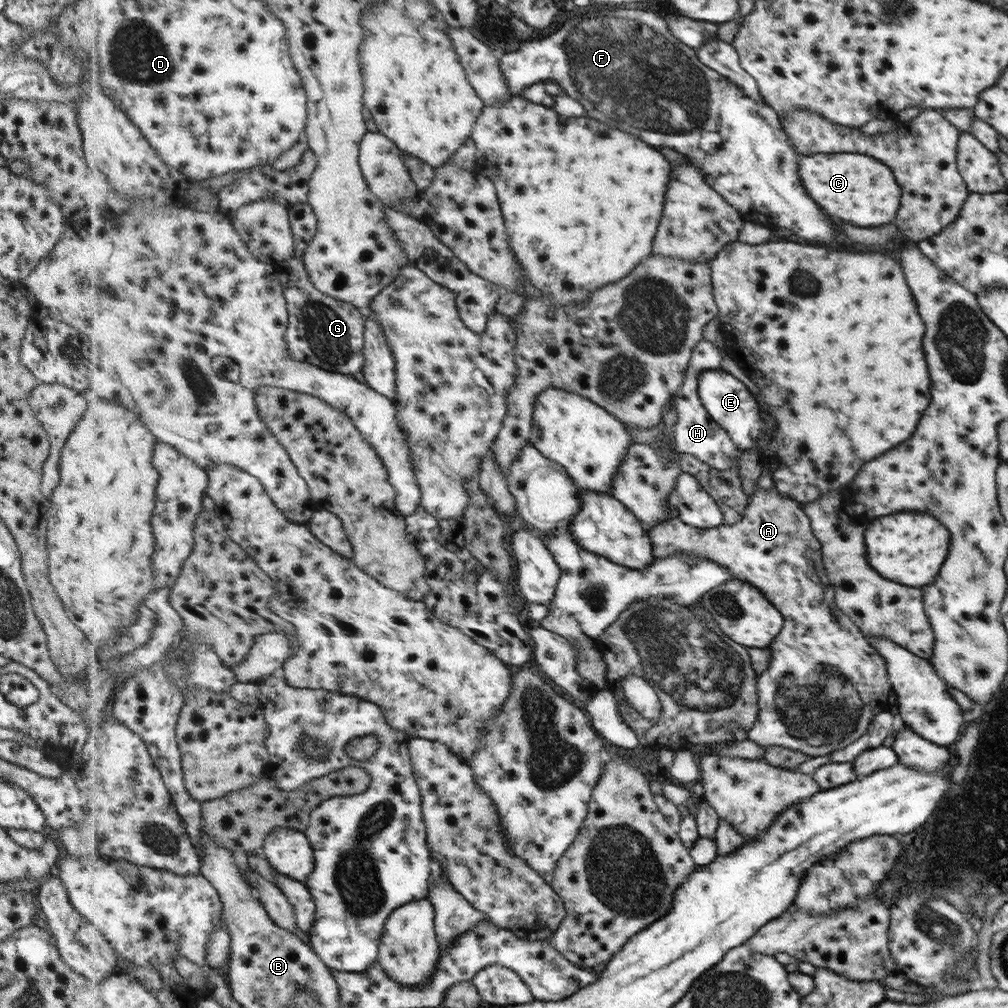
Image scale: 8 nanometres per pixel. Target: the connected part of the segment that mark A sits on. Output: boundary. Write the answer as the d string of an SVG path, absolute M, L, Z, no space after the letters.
M755 487L743 518L734 525L695 528L677 516L649 528L649 534L656 559L689 553L689 556L713 560L715 564L725 566L735 579L757 587L781 613L784 620L782 627L766 648L769 653L768 667L756 679L759 714L753 728L747 731L747 739L762 747L783 747L809 757L823 756L859 739L878 712L889 711L887 696L891 684L887 665L860 632L859 626L836 607L833 587L820 556L820 541L813 534L811 521L797 501L779 496L775 489Z

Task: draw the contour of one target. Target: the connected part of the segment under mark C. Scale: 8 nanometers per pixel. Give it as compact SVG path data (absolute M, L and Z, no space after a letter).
M815 153L800 156L798 175L801 176L802 185L808 196L814 201L817 200L821 208L825 208L825 214L831 214L833 218L839 218L853 226L869 228L892 223L900 203L900 188L891 169L875 157L863 153Z

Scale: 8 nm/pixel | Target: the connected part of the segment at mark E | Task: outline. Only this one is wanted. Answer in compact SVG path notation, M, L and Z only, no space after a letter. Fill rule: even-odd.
M719 368L713 370L704 370L699 377L699 394L705 408L711 413L711 416L727 430L729 436L733 438L733 443L739 447L742 452L756 447L755 442L763 429L761 412L758 404L739 378L735 378L733 374L723 371Z

